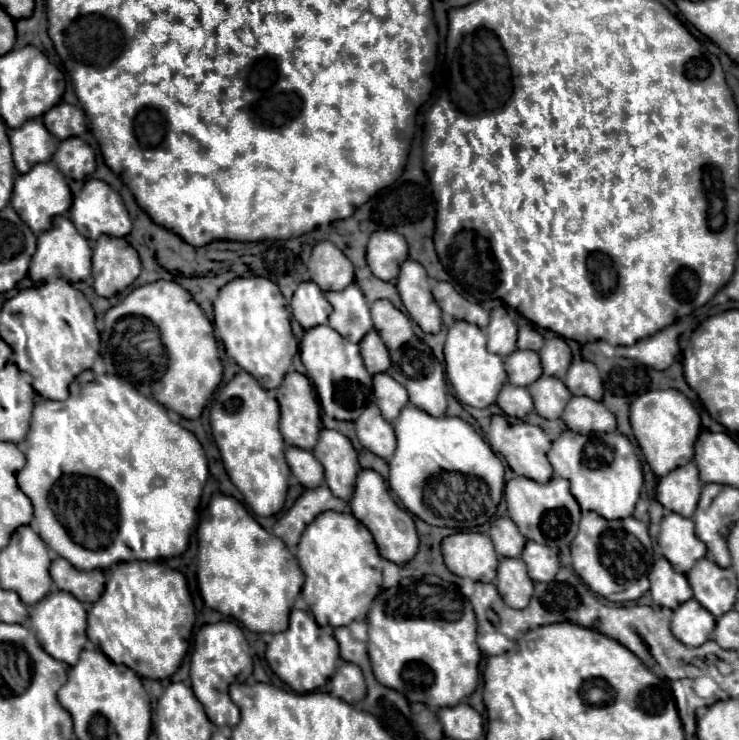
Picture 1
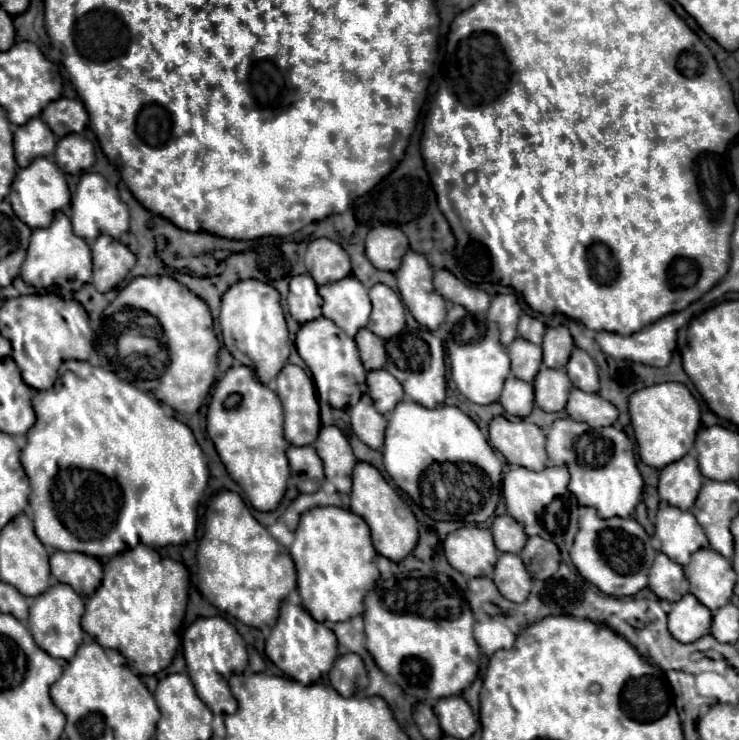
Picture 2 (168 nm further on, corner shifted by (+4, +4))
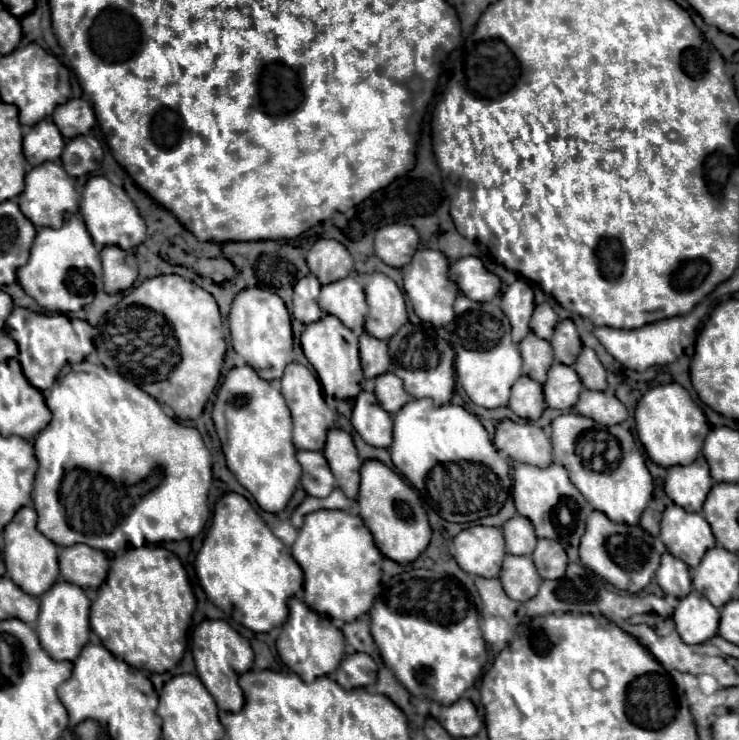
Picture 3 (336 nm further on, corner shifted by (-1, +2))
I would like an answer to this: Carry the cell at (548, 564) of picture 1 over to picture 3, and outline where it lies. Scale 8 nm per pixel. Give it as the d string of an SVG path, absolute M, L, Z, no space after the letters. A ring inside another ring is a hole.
M541 538L537 542L537 548L531 554L531 558L533 558L535 566L537 566L539 576L545 578L545 580L557 580L557 578L561 578L565 574L567 554L565 554L563 546L557 540Z

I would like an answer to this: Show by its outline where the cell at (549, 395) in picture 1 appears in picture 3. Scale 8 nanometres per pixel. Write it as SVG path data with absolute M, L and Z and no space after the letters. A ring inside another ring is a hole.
M553 364L549 368L549 378L543 384L545 402L549 408L569 410L575 406L581 388L583 388L583 384L571 366Z

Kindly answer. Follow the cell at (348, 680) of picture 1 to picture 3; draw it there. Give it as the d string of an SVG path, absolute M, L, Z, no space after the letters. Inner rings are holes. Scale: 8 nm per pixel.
M355 652L343 658L341 666L335 672L335 680L345 690L353 690L359 686L371 686L377 680L377 664L369 654Z

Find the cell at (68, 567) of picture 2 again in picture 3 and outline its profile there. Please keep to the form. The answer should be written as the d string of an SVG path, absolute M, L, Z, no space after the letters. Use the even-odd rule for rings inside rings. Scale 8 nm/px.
M73 544L61 550L59 568L67 582L97 590L107 578L109 558L105 552L89 548L87 544Z

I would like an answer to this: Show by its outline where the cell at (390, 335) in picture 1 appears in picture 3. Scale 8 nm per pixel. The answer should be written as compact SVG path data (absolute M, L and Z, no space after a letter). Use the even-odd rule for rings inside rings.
M383 272L361 276L365 288L365 300L369 304L369 316L365 320L365 332L379 340L389 340L405 322L405 296L397 284Z

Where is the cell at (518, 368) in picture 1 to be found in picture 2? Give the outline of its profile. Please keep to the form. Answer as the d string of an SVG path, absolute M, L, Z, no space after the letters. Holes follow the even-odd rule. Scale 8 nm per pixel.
M516 338L506 350L512 362L512 374L524 382L532 382L542 364L542 348L524 338Z

